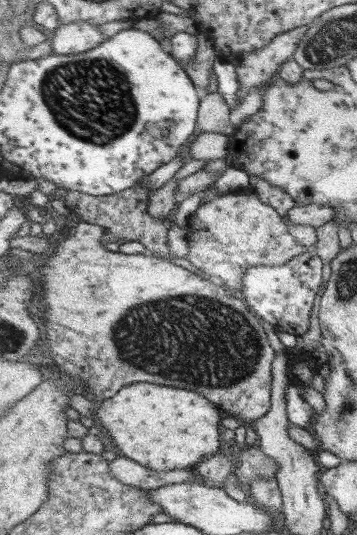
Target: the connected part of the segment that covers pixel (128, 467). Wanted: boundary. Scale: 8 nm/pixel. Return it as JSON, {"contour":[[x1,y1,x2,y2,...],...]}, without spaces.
{"contour":[[125,455,116,457,110,462,112,475,121,482,136,486,146,490,161,488,168,484,181,484,186,482,203,483,204,479,197,481,197,478,187,468,163,471,147,468,135,460,127,458]]}

